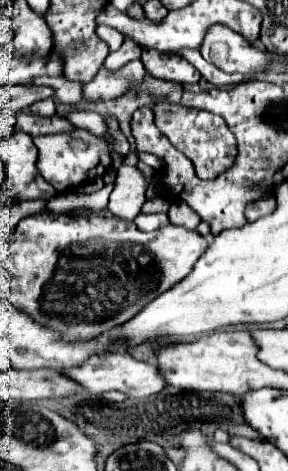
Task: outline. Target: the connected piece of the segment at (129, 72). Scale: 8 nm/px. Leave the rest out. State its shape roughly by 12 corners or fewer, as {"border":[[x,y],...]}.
{"border":[[131,60],[115,74],[101,68],[83,98],[105,102],[125,94],[147,72]]}

